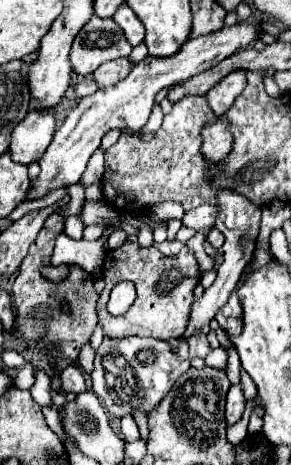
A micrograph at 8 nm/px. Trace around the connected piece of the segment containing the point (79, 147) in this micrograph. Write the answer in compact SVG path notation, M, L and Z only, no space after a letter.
M240 22L240 24L234 24L234 26L224 26L224 28L220 28L212 34L206 34L206 36L200 36L200 38L194 38L194 40L186 40L182 44L180 52L176 52L172 56L166 56L166 58L146 56L144 60L134 64L130 74L124 80L120 80L116 86L98 90L92 96L82 98L78 102L78 106L68 114L66 122L56 130L54 140L50 142L44 156L40 158L40 174L32 182L32 186L26 194L26 200L38 200L38 198L44 198L46 194L50 194L56 188L66 188L66 186L76 184L80 180L90 156L100 146L102 136L108 130L112 130L112 128L120 128L120 130L132 128L132 130L138 132L148 122L154 98L162 88L184 82L192 76L198 76L200 72L204 72L204 70L212 68L214 64L222 62L224 58L228 58L236 50L242 50L248 44L252 44L252 40L258 34L260 34L258 24Z

